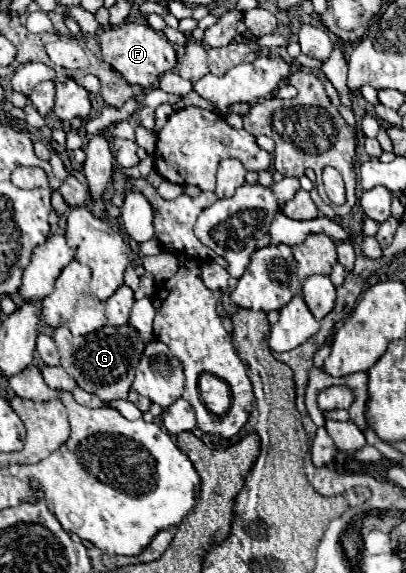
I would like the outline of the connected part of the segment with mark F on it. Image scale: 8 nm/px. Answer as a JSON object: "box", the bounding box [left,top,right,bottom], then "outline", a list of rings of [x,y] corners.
{"box":[99,20,177,88],"outline":[[[127,20],[125,24],[103,30],[99,34],[99,46],[101,46],[101,58],[105,62],[109,62],[129,84],[139,84],[143,88],[145,84],[149,84],[151,88],[163,72],[173,70],[177,64],[177,56],[171,42],[163,34],[157,34],[151,26],[141,22]]]}

